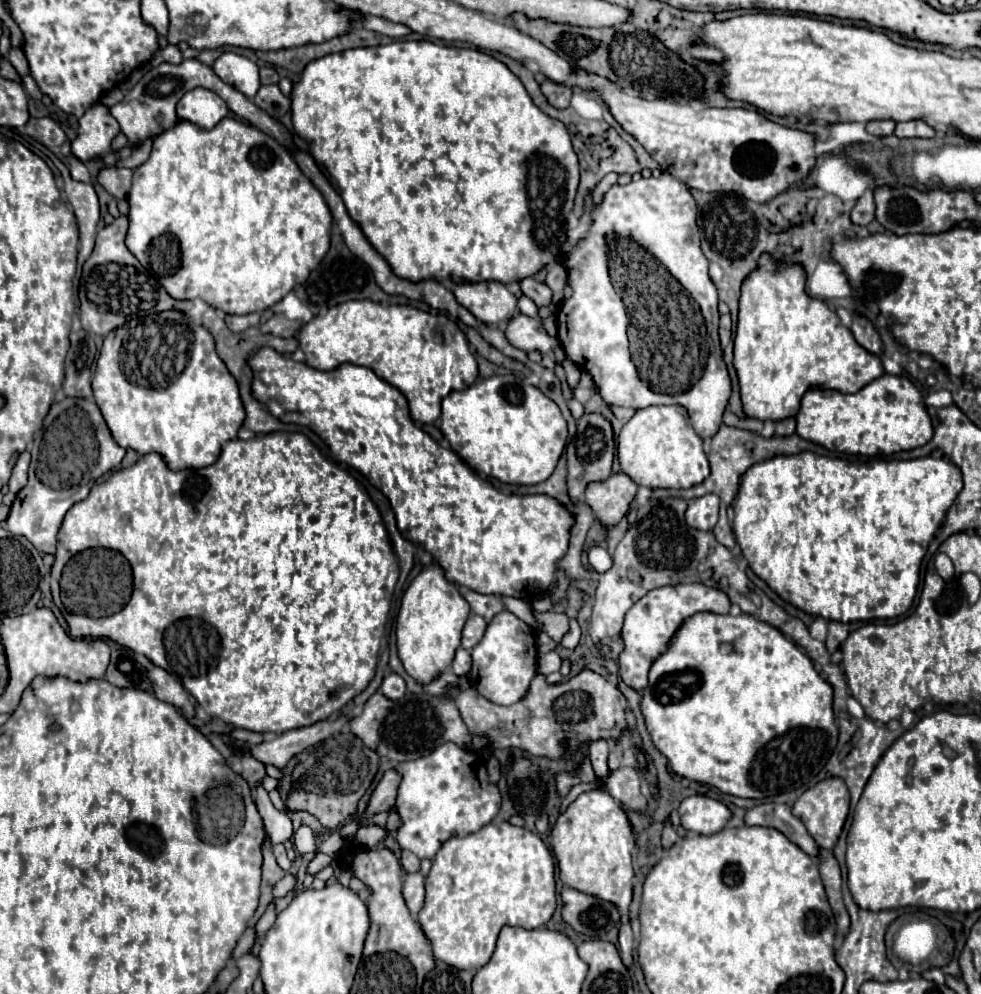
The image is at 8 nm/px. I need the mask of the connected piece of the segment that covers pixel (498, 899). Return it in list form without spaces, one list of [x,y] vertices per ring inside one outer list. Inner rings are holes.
[[[491,822],[479,832],[463,838],[449,838],[433,858],[429,876],[425,878],[425,904],[419,912],[419,926],[431,944],[435,960],[459,970],[479,970],[495,950],[495,940],[505,924],[535,930],[545,926],[555,912],[555,878],[553,858],[543,840],[527,828],[509,822]]]

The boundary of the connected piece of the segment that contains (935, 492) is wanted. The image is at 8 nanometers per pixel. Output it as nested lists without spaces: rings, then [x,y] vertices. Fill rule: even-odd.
[[[799,452],[789,456],[773,456],[769,460],[753,464],[741,480],[739,494],[735,498],[735,518],[733,518],[733,532],[737,538],[737,544],[741,546],[743,556],[747,558],[751,570],[763,578],[783,600],[795,604],[797,608],[821,616],[825,620],[841,620],[841,622],[857,622],[857,620],[887,620],[897,618],[905,614],[913,598],[917,594],[919,584],[919,566],[925,556],[925,550],[935,534],[935,530],[941,526],[947,508],[955,502],[955,496],[963,488],[963,478],[959,468],[947,460],[947,458],[915,458],[915,460],[871,460],[871,462],[845,462],[841,458],[829,458],[815,452]]]

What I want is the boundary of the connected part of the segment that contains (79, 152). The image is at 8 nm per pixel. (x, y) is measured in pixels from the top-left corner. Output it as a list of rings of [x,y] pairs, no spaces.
[[[93,104],[79,118],[79,136],[71,142],[73,154],[81,160],[101,158],[111,152],[111,140],[119,134],[119,124],[105,104]]]

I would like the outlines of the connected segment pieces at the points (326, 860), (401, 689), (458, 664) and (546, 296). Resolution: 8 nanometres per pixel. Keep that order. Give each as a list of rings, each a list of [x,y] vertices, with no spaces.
[[[315,854],[315,858],[309,862],[307,866],[307,874],[315,876],[317,872],[321,872],[325,866],[331,864],[331,856],[325,856],[325,854]]]
[[[391,672],[391,674],[387,674],[387,676],[383,678],[381,692],[383,692],[385,696],[391,696],[391,700],[401,700],[401,698],[405,696],[405,680],[403,680],[399,674]]]
[[[457,648],[455,660],[453,660],[453,664],[451,664],[451,670],[453,670],[453,674],[457,674],[457,676],[465,676],[465,674],[471,670],[471,654],[469,654],[467,650],[463,650],[463,648]]]
[[[521,278],[519,286],[525,296],[529,296],[537,306],[549,306],[551,302],[551,290],[543,282],[537,282],[533,278]]]

